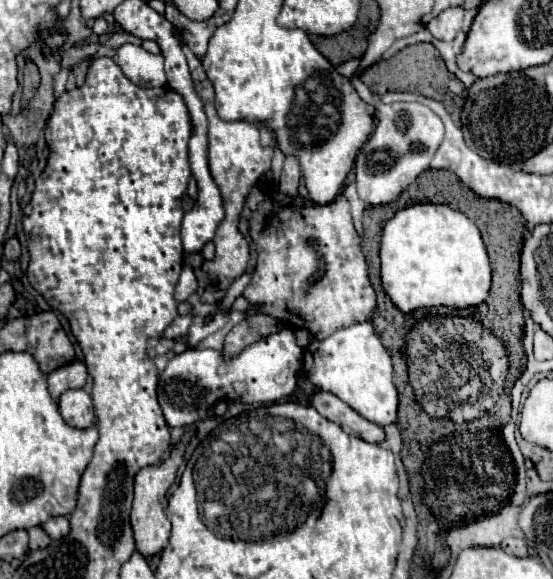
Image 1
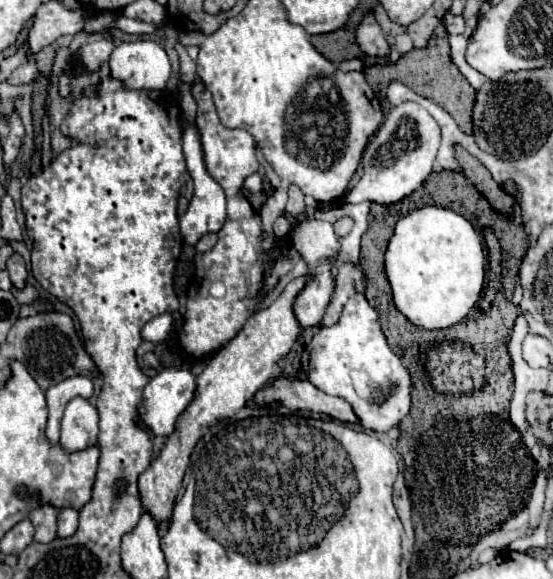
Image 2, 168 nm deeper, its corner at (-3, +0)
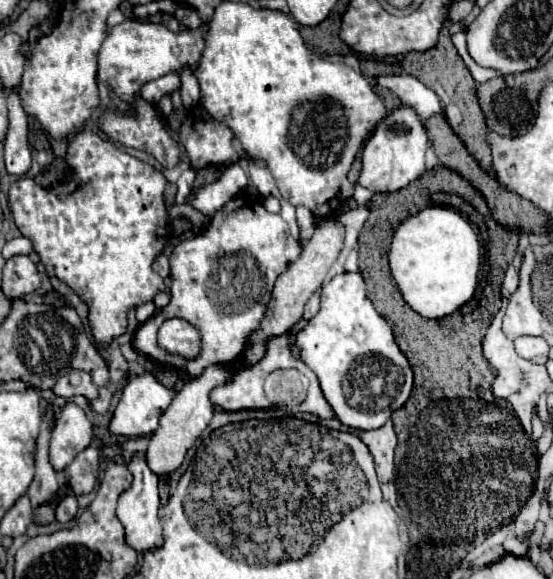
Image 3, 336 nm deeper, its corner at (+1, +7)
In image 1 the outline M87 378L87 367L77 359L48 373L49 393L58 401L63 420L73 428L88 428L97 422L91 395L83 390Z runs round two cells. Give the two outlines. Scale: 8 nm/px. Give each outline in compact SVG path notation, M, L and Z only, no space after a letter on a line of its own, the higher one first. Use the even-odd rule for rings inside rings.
M73 359L69 364L59 366L59 368L48 373L49 393L55 401L58 401L61 394L67 390L72 388L83 389L87 378L88 370L85 364L81 360Z
M81 388L63 392L58 408L63 420L73 428L88 428L97 422L91 395Z

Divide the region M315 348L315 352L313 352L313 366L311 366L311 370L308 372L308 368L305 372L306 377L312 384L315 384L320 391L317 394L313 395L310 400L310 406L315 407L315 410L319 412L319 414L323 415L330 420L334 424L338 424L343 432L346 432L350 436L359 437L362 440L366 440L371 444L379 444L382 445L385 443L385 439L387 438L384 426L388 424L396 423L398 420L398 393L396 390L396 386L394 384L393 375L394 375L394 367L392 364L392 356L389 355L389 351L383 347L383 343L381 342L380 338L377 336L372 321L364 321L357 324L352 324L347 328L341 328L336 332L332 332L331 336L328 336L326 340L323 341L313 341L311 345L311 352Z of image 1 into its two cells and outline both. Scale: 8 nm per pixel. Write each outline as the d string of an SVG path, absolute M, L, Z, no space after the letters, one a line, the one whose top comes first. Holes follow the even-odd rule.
M364 321L352 324L347 328L341 328L336 332L332 332L331 336L328 336L323 341L314 340L311 345L311 352L314 348L313 366L311 366L309 372L308 368L305 372L306 377L312 384L320 388L320 391L334 394L342 402L353 408L360 416L379 424L381 427L396 423L396 420L398 420L398 393L393 380L392 356L383 347L383 343L374 330L372 321Z
M319 391L311 398L310 406L315 407L327 420L338 424L350 436L359 437L371 444L385 443L387 436L384 427L363 418L334 394Z

